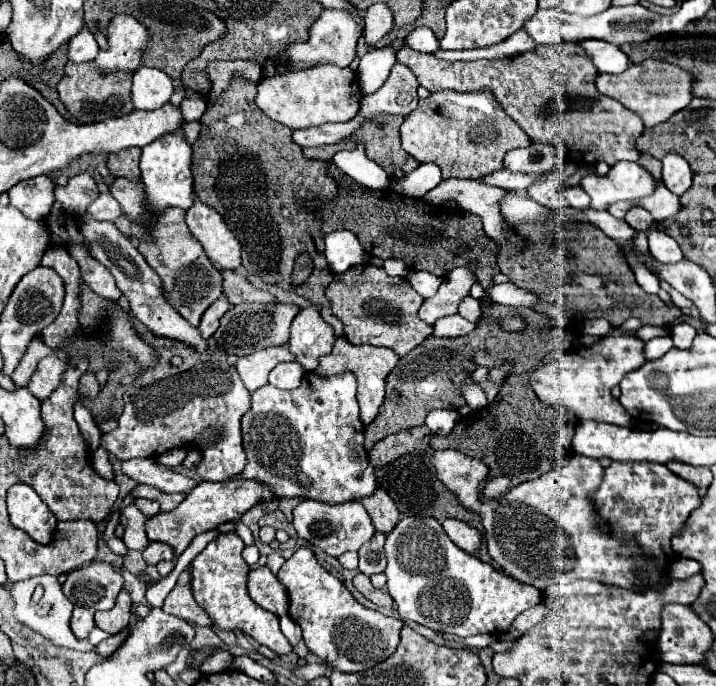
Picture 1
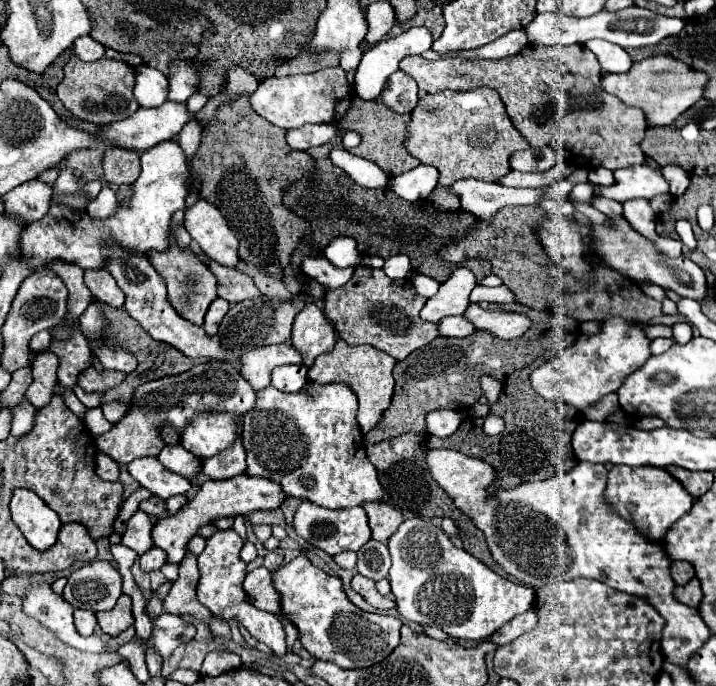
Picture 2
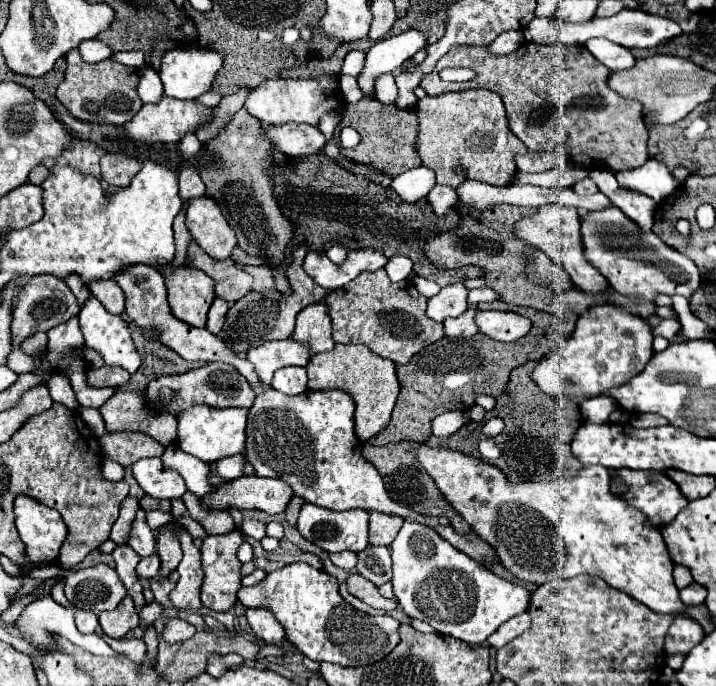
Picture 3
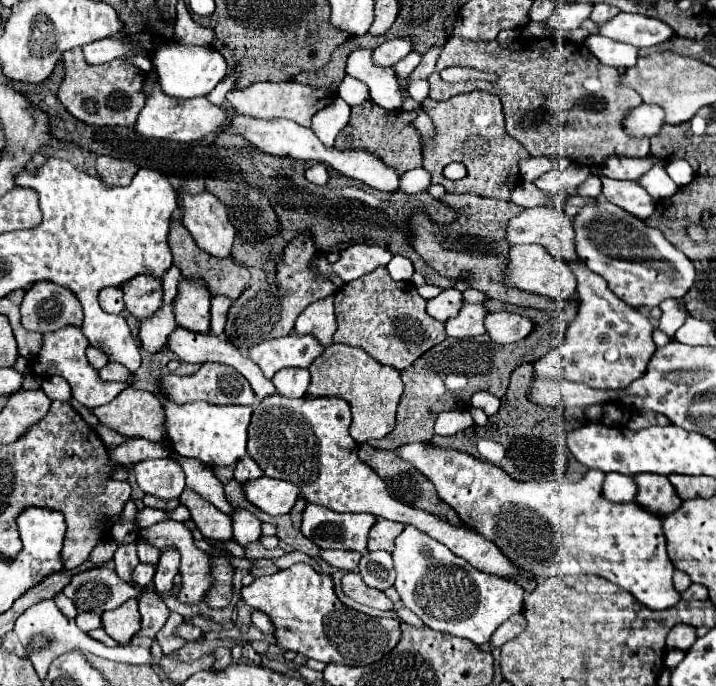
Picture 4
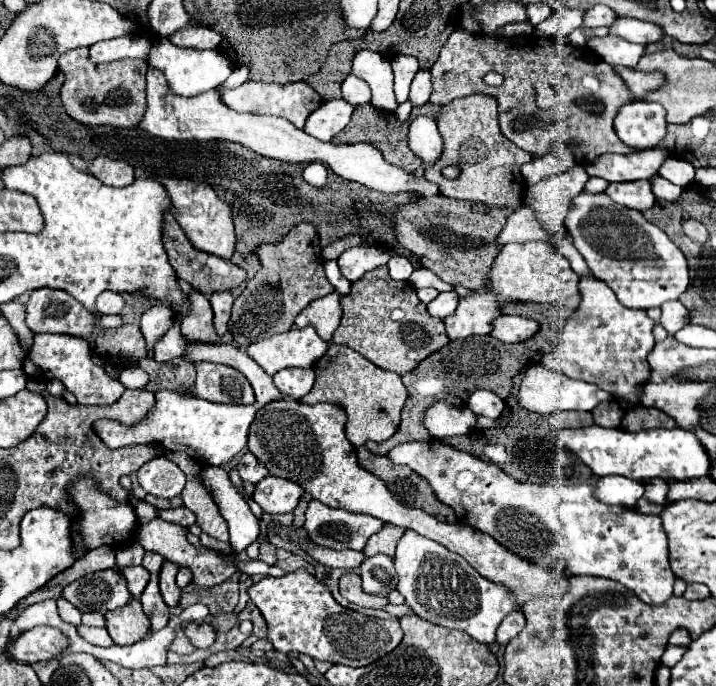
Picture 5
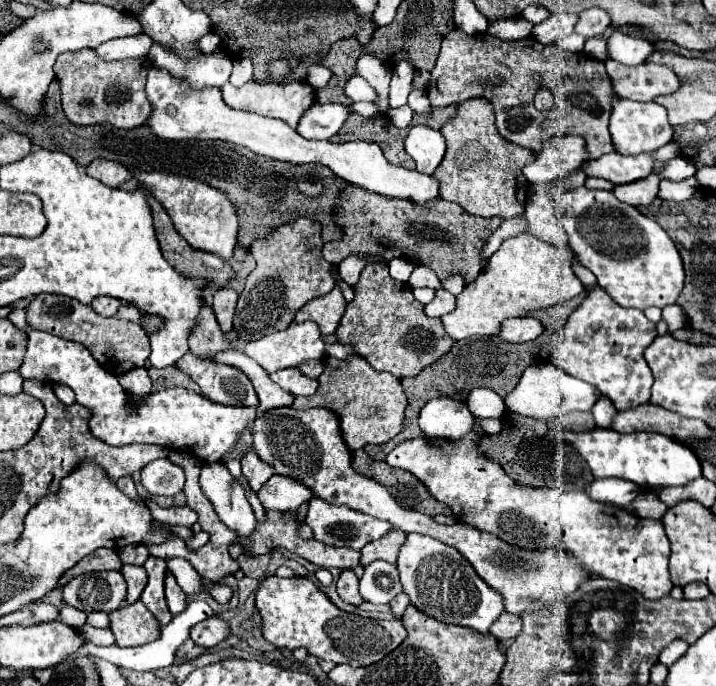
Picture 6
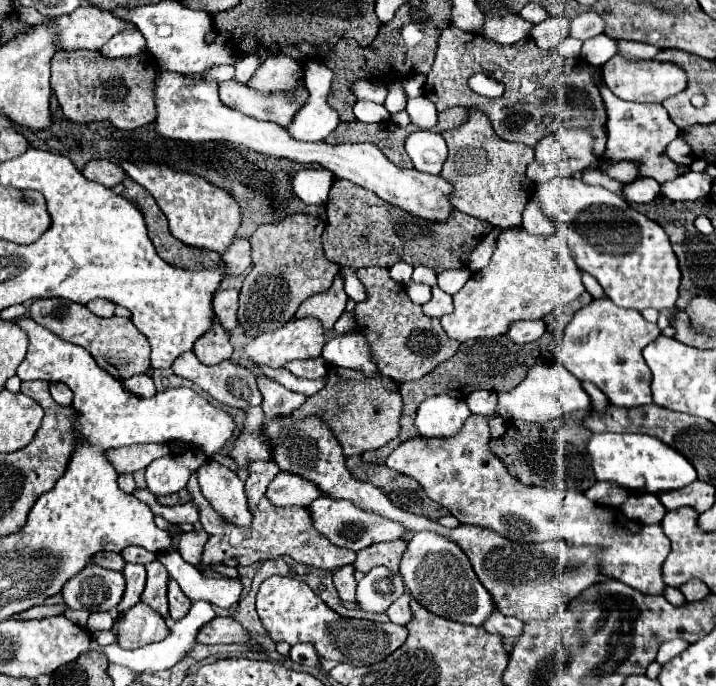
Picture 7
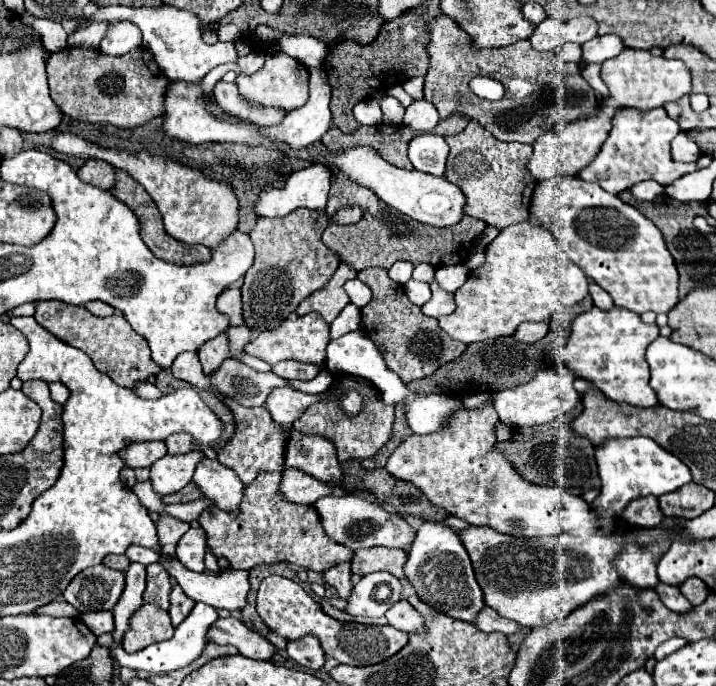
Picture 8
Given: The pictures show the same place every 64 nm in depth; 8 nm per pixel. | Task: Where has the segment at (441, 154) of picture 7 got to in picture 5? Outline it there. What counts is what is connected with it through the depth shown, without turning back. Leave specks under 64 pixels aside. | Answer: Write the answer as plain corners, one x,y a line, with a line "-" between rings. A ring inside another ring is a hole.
416,116
410,122
410,150
422,158
420,170
436,162
442,152
442,138
438,134
436,122
428,116

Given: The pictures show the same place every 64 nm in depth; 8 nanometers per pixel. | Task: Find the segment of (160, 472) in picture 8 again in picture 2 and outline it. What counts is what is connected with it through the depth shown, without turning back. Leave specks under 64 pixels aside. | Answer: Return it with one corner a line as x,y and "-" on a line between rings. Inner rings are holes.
136,458
128,464
128,472
134,480
160,498
186,494
192,490
192,482
188,478
164,468
158,458

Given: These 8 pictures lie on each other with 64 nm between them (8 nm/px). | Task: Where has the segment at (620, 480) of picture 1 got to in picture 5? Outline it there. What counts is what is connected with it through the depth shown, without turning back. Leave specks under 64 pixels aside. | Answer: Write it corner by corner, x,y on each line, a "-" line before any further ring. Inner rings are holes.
652,478
652,482
644,482
644,498
662,508
672,504
668,502
668,482
660,482
660,478

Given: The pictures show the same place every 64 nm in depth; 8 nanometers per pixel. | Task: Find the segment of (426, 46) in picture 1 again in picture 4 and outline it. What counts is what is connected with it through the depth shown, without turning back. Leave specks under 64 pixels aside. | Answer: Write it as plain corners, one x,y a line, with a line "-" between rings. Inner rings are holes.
392,38
372,50
372,62
380,68
394,68
402,58
412,52
412,38

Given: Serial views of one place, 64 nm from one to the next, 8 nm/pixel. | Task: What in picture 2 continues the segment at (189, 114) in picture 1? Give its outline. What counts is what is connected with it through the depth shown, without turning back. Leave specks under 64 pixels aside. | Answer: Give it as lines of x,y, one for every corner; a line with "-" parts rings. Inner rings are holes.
192,94
192,98
188,98
188,102
186,102
186,106
188,106
188,112
192,114
192,116
196,116
198,112
200,112
200,108
204,106
208,102
208,96
204,96
204,94

